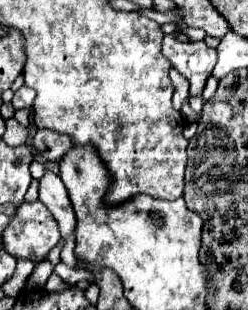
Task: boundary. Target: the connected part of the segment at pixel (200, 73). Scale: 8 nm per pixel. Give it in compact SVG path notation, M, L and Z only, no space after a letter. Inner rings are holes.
M165 35L163 55L189 79L191 95L203 93L205 81L215 67L215 49L209 49L205 41L177 41L173 35Z

